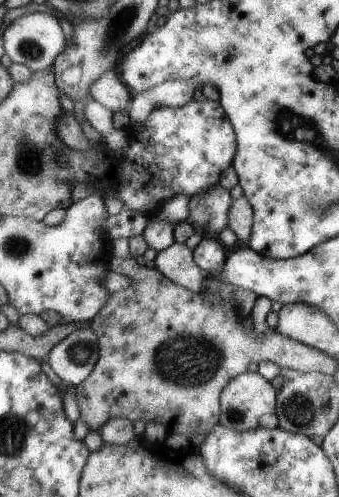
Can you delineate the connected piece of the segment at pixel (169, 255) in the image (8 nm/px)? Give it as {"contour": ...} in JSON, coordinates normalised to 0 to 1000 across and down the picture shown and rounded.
{"contour":[[[513,485],[484,503],[463,507],[451,533],[516,573],[540,575],[569,590],[593,588],[590,573],[602,551],[572,531],[566,505],[549,499],[543,489]]]}

